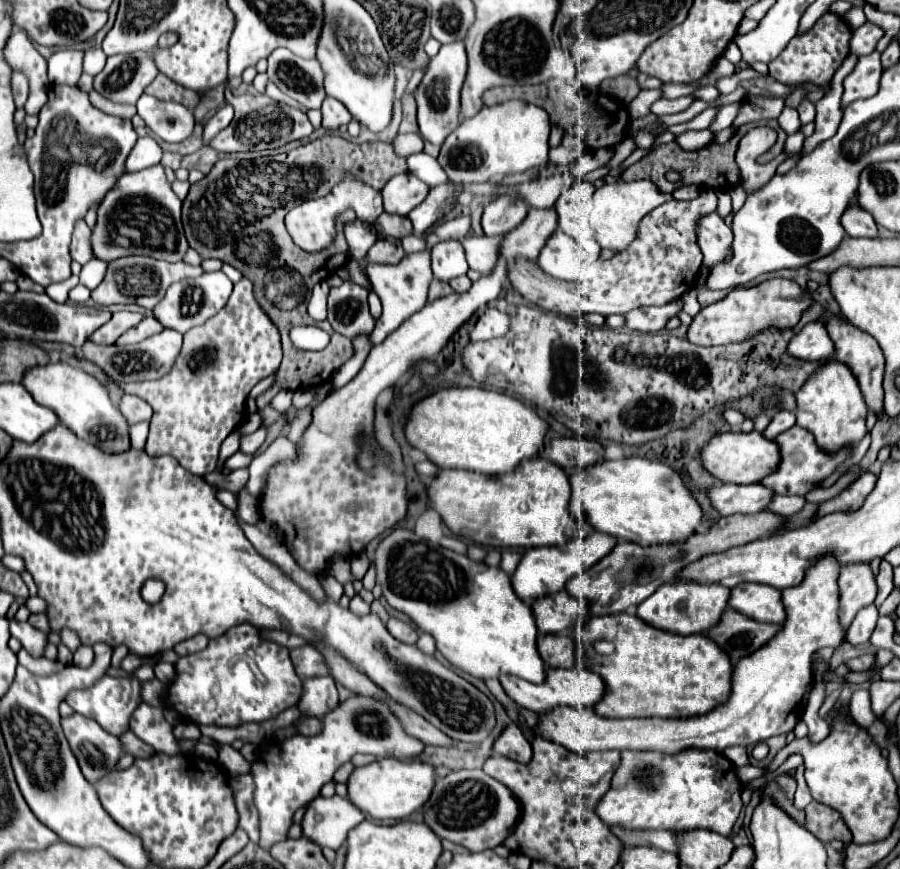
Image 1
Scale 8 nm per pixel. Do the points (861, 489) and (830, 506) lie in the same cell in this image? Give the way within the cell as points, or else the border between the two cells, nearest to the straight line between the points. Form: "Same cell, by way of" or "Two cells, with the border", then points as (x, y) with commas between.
Same cell, by way of (849, 499)

